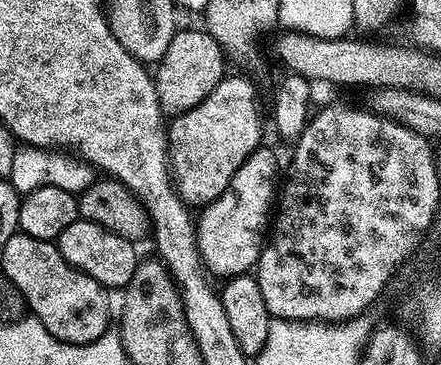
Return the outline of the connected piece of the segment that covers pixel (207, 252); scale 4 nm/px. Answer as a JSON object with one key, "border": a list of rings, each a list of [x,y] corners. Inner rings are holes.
{"border":[[[260,145],[255,149],[248,157],[248,161],[244,161],[244,165],[240,165],[240,169],[236,169],[236,177],[232,177],[228,189],[224,189],[224,193],[220,193],[220,197],[216,197],[216,201],[201,208],[200,214],[197,216],[198,252],[202,254],[205,270],[211,276],[244,275],[253,272],[258,266],[258,258],[262,256],[264,236],[272,223],[272,208],[276,203],[276,192],[280,187],[280,171],[278,175],[280,164],[276,159],[275,148],[266,146]]]}

